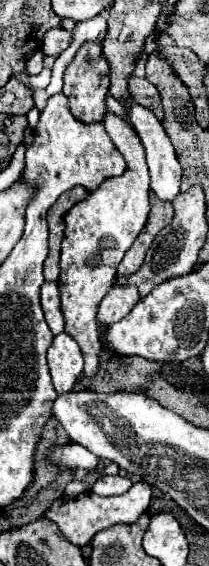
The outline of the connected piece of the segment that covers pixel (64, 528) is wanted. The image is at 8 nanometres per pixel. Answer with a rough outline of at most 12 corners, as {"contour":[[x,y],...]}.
{"contour":[[152,489],[62,495],[44,511],[64,539],[84,547],[102,529],[132,525]]}

